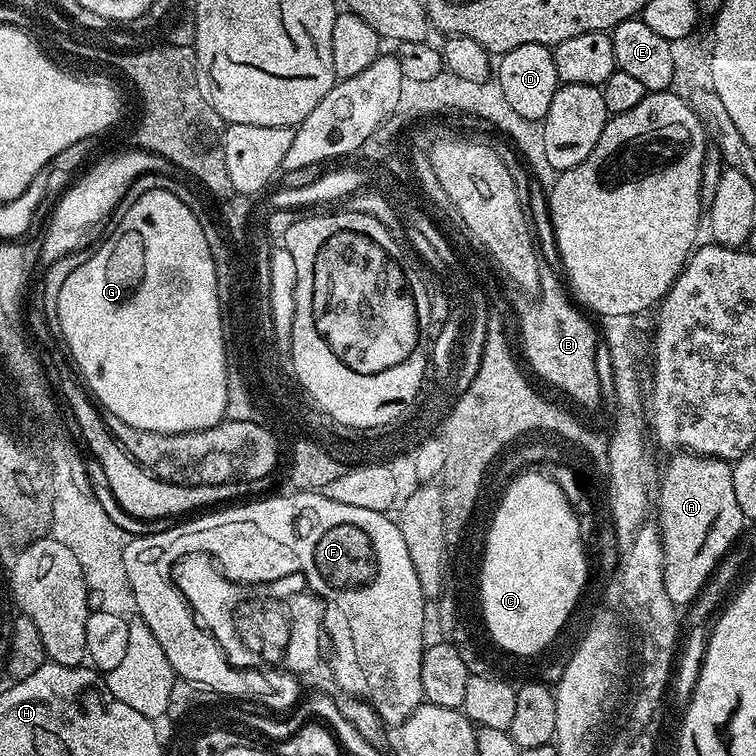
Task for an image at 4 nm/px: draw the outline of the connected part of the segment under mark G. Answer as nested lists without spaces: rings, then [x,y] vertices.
[[[158,189],[142,194],[134,207],[127,211],[127,217],[116,228],[111,229],[96,249],[94,258],[71,273],[66,282],[62,282],[61,294],[58,295],[58,322],[62,326],[64,340],[68,344],[71,363],[78,369],[88,391],[98,401],[99,407],[109,417],[121,420],[136,429],[137,432],[157,432],[170,435],[179,432],[201,432],[221,423],[227,410],[227,350],[223,340],[223,318],[220,317],[218,282],[216,281],[214,258],[207,245],[201,217],[192,212],[186,202],[180,202],[166,190]]]

